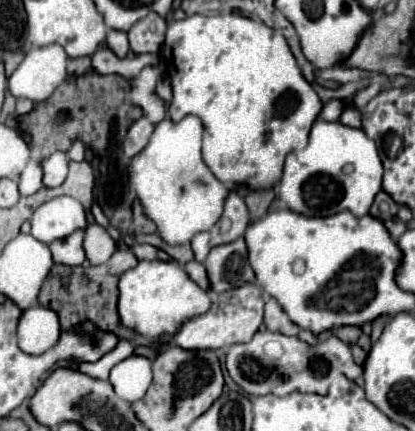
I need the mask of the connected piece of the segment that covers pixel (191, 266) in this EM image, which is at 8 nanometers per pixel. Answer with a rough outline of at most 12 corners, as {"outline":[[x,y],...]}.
{"outline":[[190,261],[186,273],[200,289],[210,291],[202,263]]}

